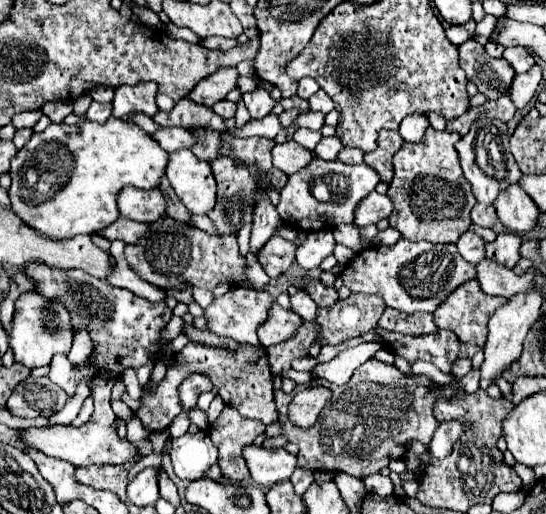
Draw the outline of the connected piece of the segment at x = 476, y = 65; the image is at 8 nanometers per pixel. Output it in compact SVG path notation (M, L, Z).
M476 40L464 42L458 50L462 70L466 72L468 80L478 86L478 92L484 94L486 100L496 100L508 94L516 72L504 58L490 58L484 52L484 46Z

